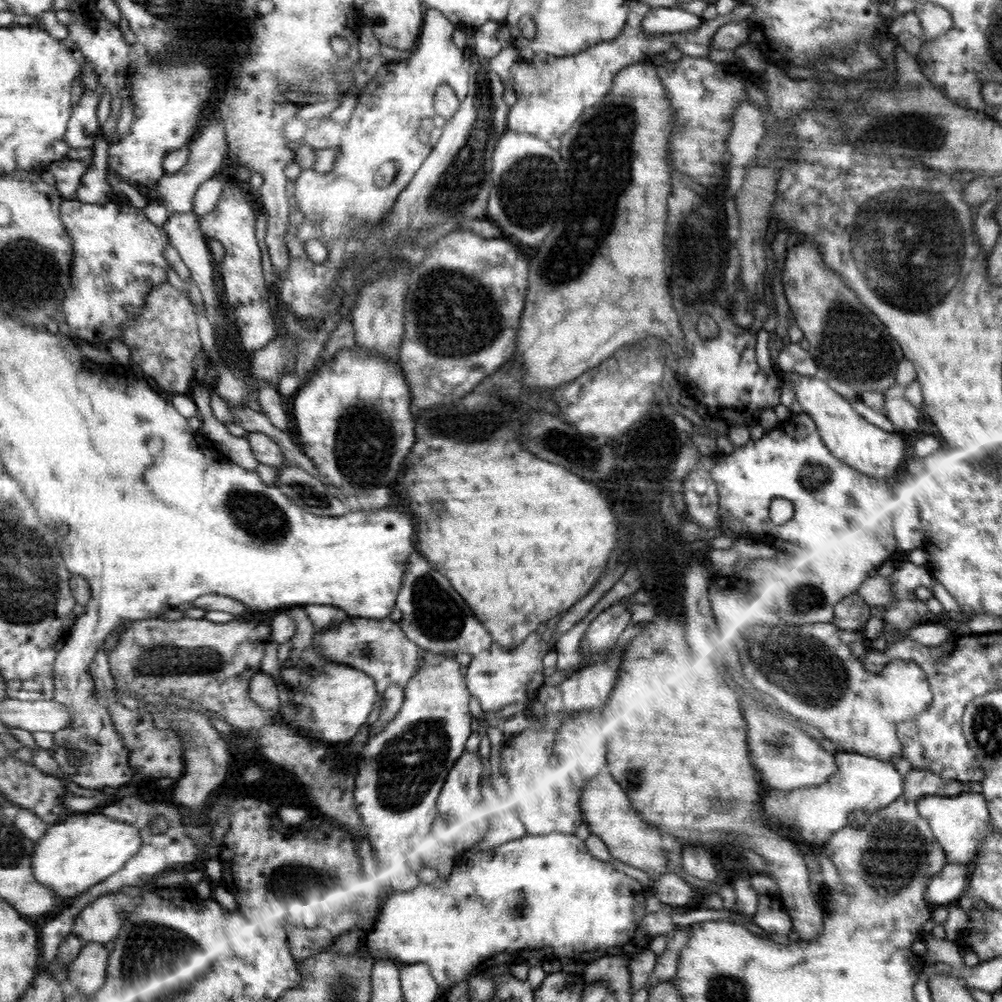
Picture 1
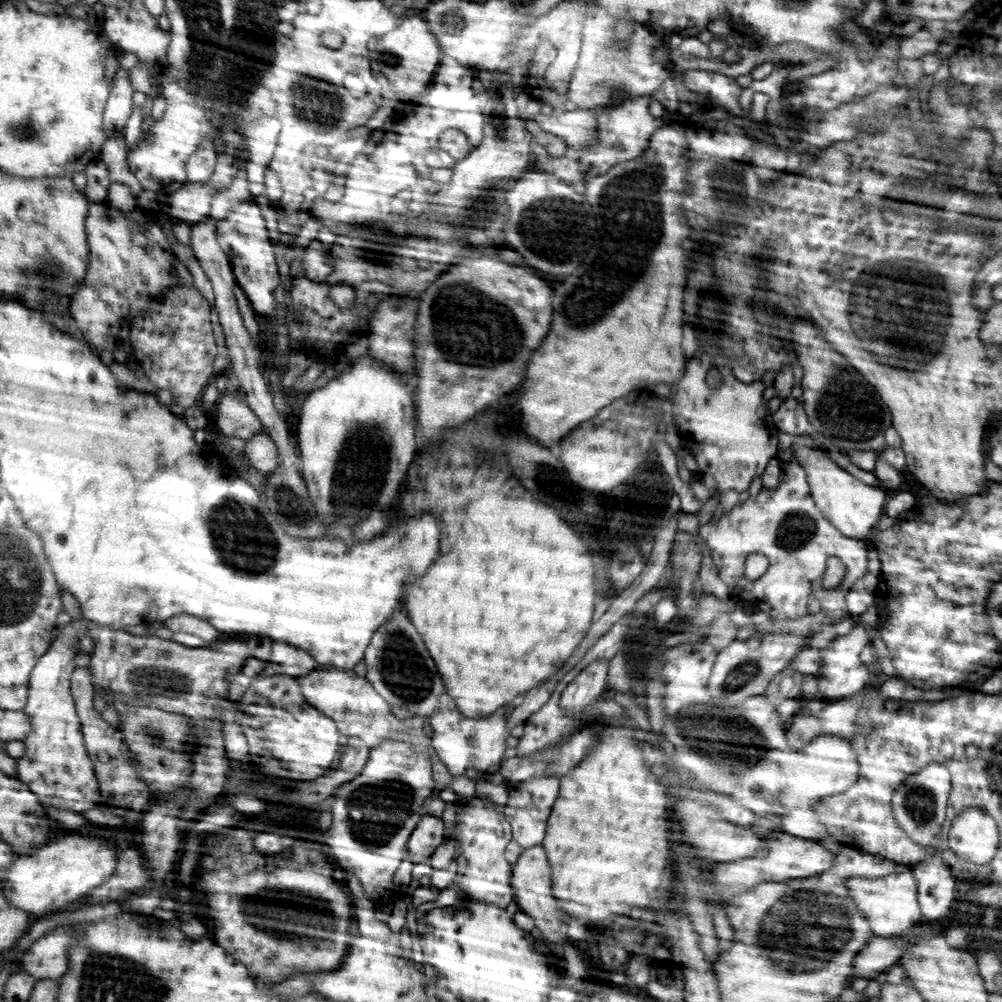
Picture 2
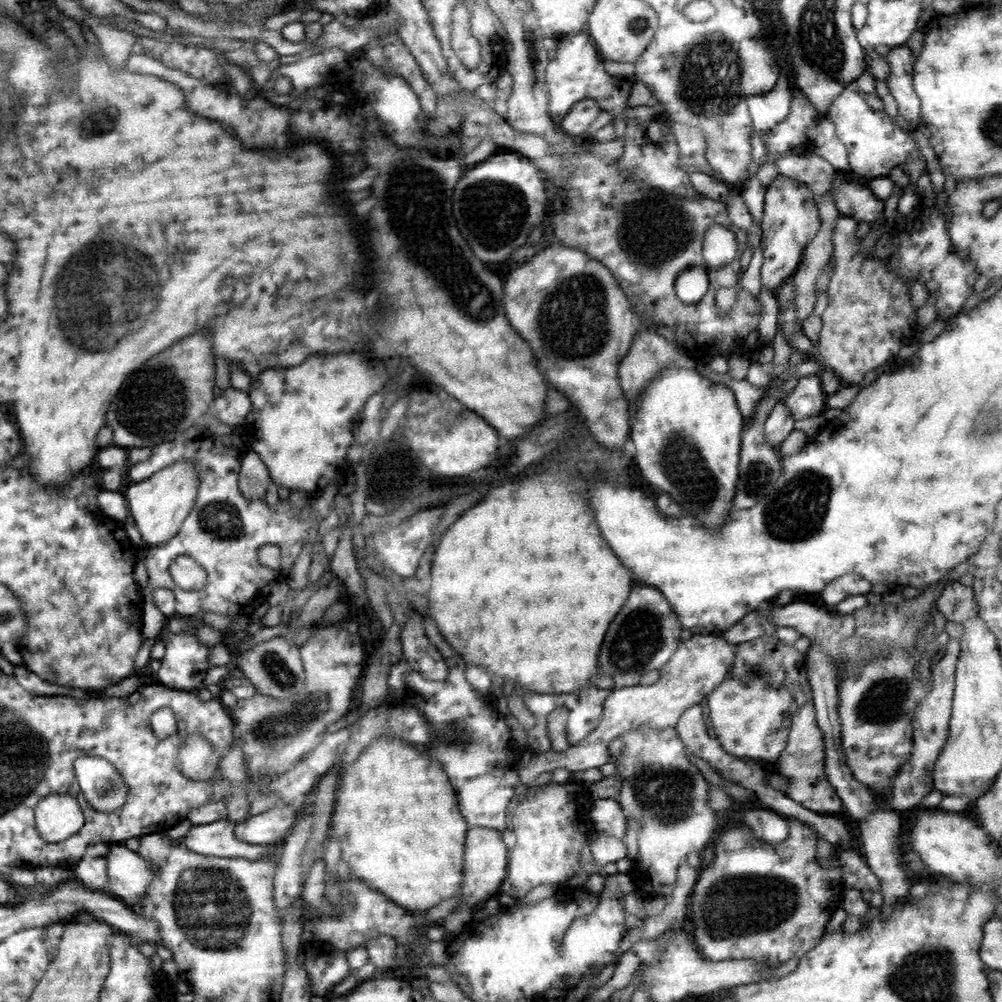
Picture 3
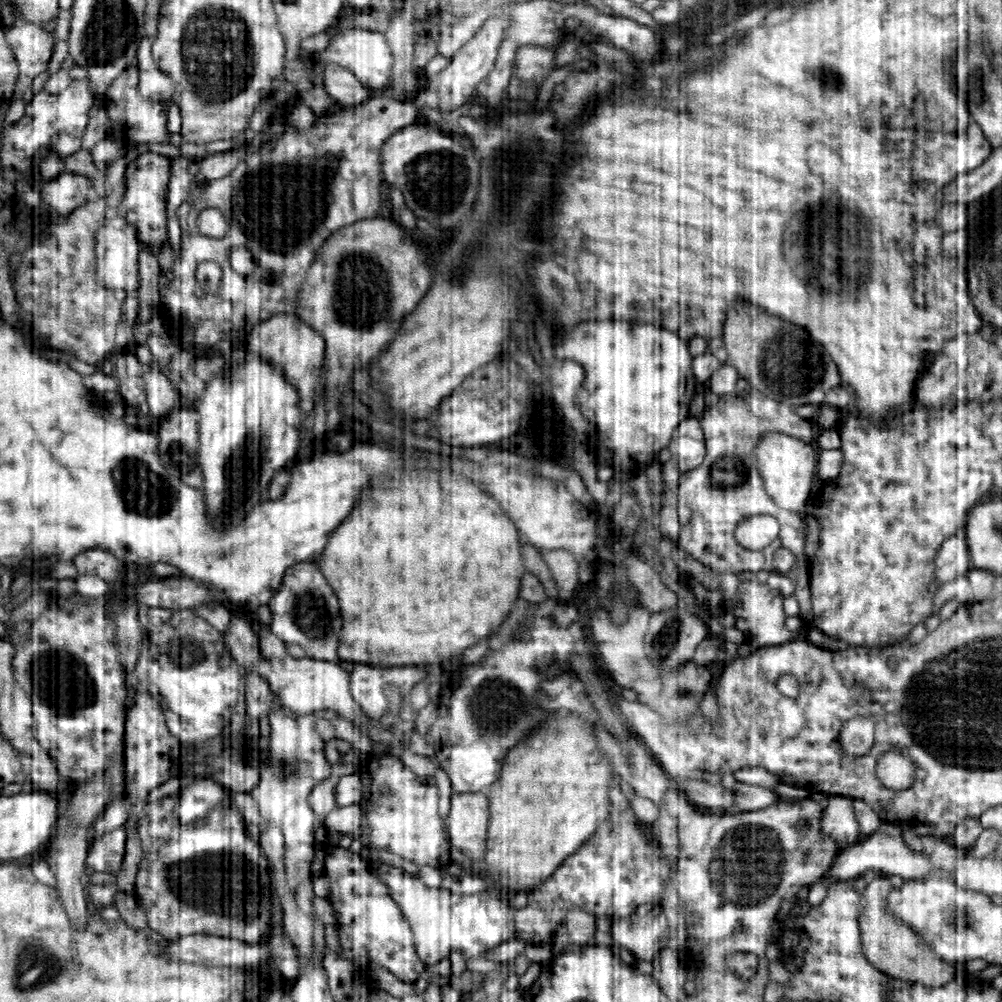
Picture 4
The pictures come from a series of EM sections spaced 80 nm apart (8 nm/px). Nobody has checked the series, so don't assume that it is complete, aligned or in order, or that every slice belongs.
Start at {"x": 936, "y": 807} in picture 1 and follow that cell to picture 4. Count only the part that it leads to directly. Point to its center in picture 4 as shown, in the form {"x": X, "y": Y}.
{"x": 839, "y": 823}

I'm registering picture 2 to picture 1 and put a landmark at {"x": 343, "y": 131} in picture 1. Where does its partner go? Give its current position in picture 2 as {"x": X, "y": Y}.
{"x": 351, "y": 160}

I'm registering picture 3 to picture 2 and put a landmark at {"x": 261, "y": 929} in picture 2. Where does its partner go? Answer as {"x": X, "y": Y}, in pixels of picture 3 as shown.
{"x": 787, "y": 917}

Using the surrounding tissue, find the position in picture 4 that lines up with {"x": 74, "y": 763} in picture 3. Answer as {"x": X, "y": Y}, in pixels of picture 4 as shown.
{"x": 878, "y": 716}

